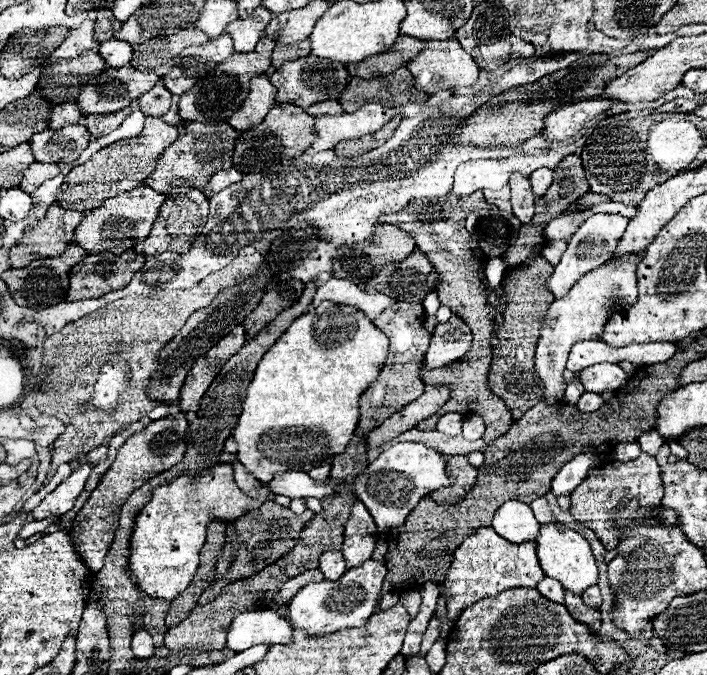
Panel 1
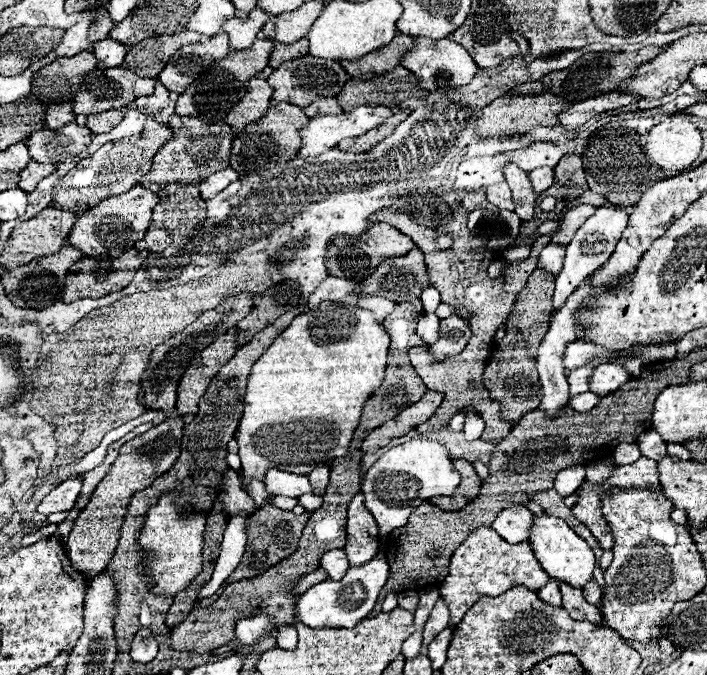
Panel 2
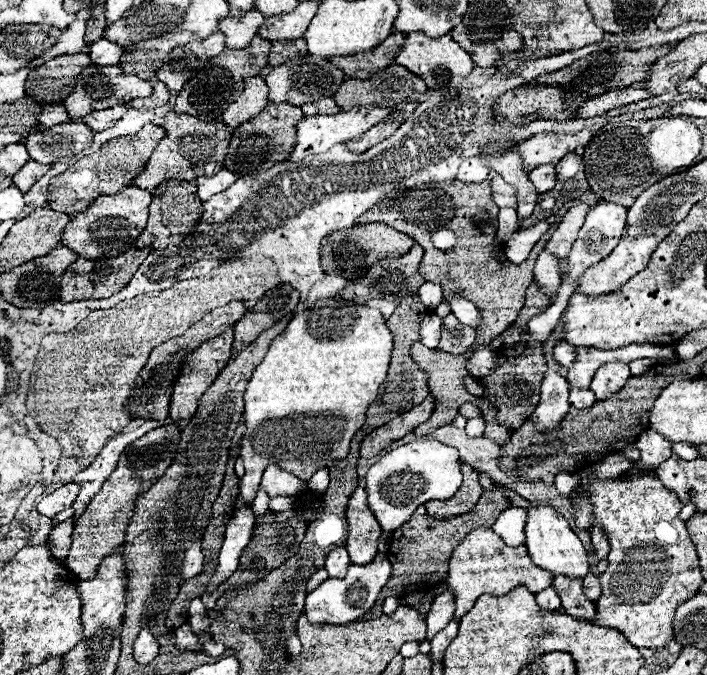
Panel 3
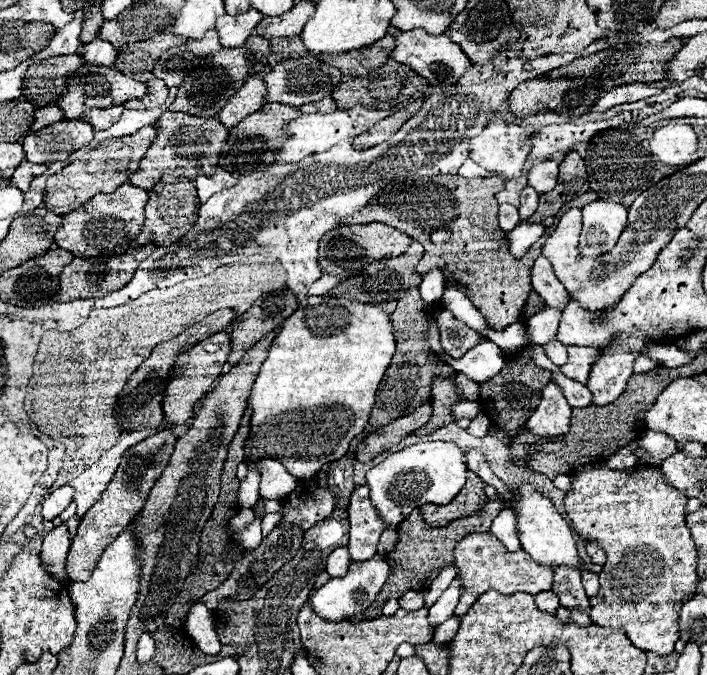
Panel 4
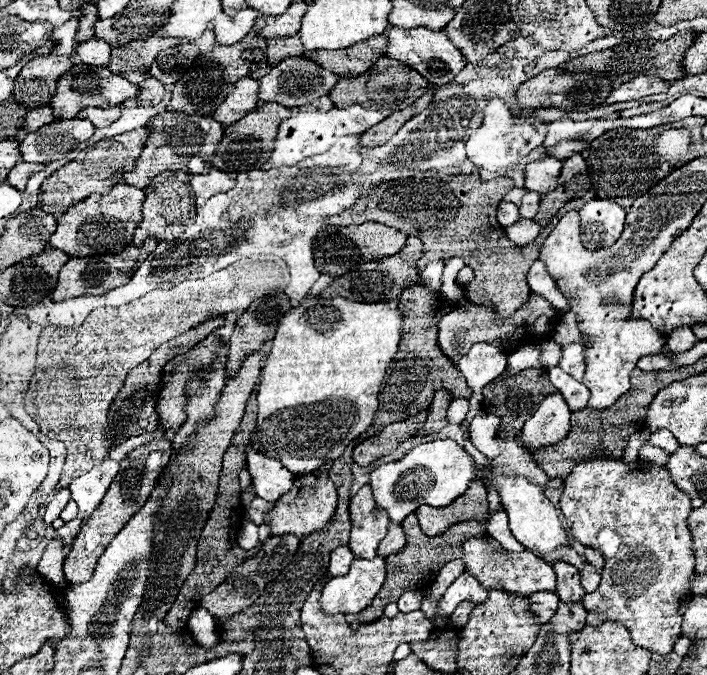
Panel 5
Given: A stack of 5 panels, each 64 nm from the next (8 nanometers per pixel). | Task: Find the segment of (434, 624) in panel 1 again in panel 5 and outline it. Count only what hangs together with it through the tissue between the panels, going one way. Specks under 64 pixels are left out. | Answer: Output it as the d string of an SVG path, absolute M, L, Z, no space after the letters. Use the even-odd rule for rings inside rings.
M464 572L456 582L452 582L452 586L448 588L448 592L442 596L442 600L440 600L440 612L444 616L450 616L454 612L454 608L462 600L470 600L470 602L482 604L482 602L488 600L488 588L484 588L472 574Z

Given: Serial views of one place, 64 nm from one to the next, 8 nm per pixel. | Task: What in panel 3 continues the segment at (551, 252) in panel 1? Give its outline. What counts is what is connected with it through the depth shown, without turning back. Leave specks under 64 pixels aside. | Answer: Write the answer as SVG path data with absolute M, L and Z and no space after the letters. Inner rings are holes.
M542 252L538 256L536 268L534 268L534 280L540 286L540 290L550 296L550 302L554 302L558 296L558 288L560 288L562 280L558 274L558 262L552 258L552 254Z

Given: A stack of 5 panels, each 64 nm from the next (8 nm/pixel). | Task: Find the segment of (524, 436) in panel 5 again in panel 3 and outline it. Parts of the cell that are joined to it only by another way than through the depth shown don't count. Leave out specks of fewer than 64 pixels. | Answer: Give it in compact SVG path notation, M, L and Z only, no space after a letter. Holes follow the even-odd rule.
M560 320L556 330L552 332L550 340L544 342L544 358L546 358L548 370L546 370L546 376L544 376L544 382L542 382L540 402L530 416L536 430L540 430L540 432L560 428L560 422L566 418L566 414L570 410L568 382L558 372L560 364L552 358L552 348L554 348L556 342L562 342L562 336L564 336L564 330L562 330L562 320Z

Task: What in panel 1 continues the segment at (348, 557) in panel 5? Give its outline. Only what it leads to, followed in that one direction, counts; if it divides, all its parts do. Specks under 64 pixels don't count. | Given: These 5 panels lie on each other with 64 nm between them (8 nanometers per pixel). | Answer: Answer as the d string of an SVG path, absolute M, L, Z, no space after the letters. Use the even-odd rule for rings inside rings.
M338 550L324 552L320 556L320 566L318 568L324 572L324 578L326 580L338 580L348 570L346 568L346 562L344 562L344 556Z

